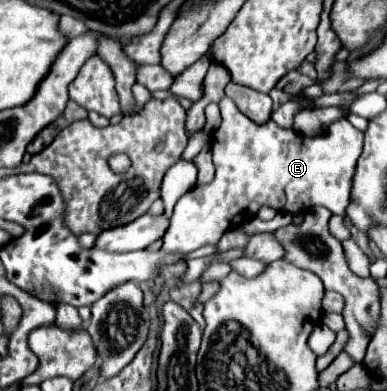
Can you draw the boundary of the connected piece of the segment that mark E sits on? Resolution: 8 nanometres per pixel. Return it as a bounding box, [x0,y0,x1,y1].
[163,97,363,253]

